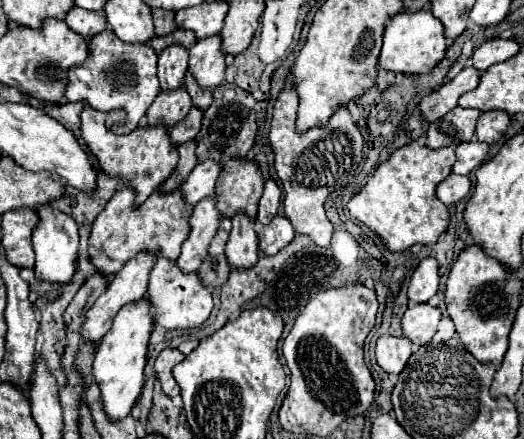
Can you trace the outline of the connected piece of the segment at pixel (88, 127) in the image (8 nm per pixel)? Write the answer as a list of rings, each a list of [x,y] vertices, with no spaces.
[[[84,104],[84,110],[80,116],[82,116],[82,124],[80,124],[82,138],[88,144],[88,148],[92,150],[92,154],[98,158],[100,168],[104,172],[120,176],[124,182],[132,184],[136,190],[136,196],[138,196],[136,204],[142,204],[174,170],[178,156],[176,156],[176,144],[170,142],[168,128],[144,126],[144,128],[132,130],[130,134],[116,134],[116,132],[112,132],[112,124],[126,120],[124,110],[100,112],[100,110],[88,108],[88,104]]]

